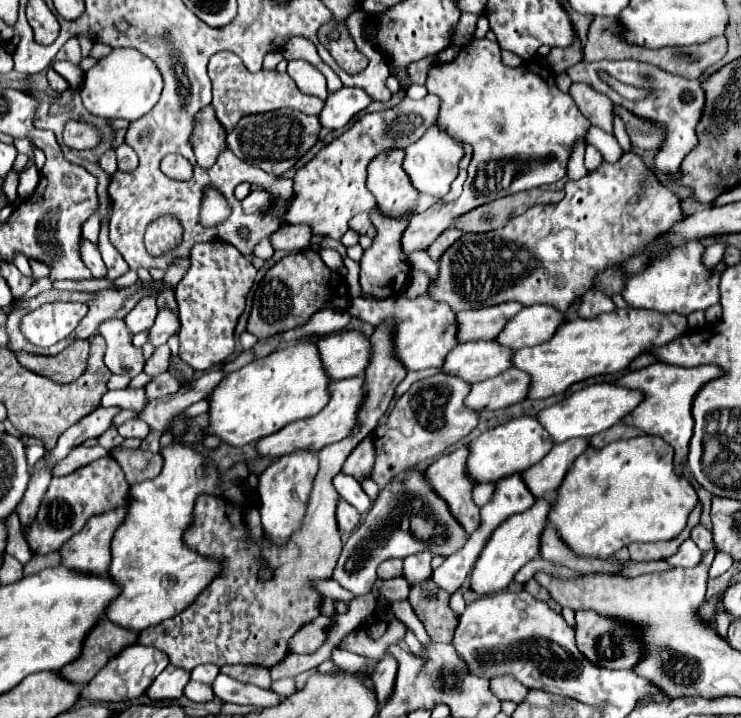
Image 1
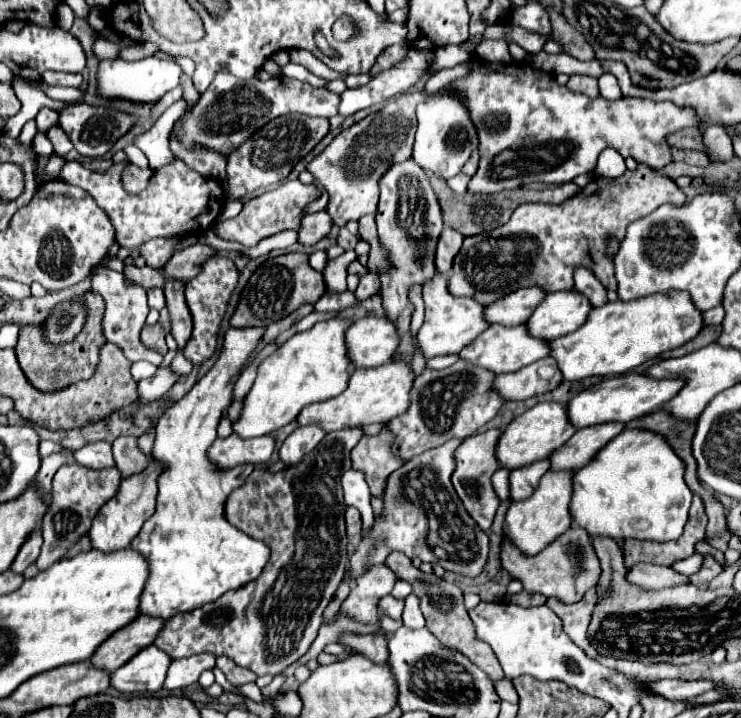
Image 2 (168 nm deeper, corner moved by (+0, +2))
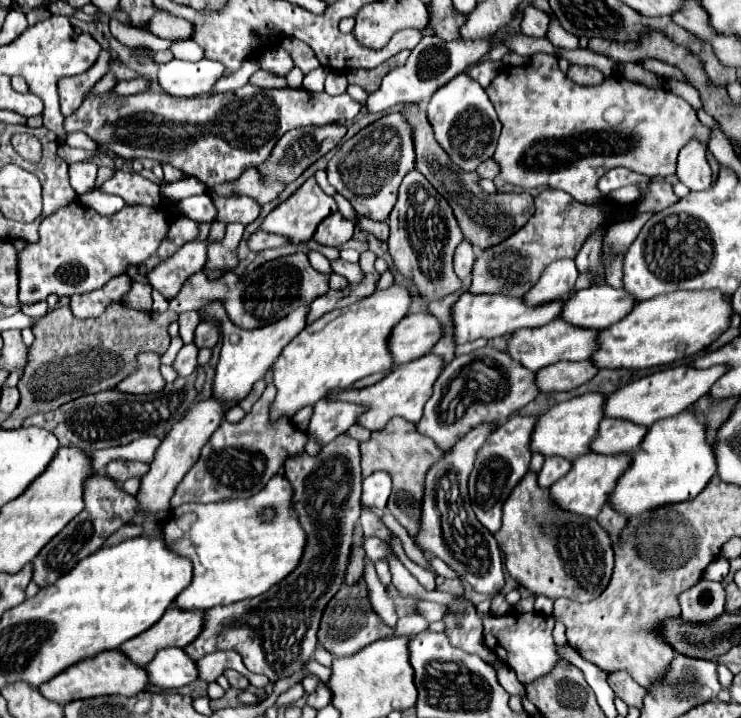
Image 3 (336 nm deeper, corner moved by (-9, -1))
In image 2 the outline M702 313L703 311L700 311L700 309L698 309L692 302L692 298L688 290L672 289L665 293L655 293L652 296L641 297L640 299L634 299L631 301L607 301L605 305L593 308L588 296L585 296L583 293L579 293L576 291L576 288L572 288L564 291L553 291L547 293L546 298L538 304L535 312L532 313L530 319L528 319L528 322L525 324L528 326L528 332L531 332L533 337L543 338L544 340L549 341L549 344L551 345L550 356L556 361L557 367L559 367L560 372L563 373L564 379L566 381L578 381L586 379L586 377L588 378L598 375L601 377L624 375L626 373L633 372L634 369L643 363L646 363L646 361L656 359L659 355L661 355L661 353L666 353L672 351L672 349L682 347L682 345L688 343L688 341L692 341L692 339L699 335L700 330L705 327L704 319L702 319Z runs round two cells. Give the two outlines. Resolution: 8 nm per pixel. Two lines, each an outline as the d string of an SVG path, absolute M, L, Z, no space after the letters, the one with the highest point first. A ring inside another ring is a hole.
M576 288L567 289L564 291L553 291L546 294L546 298L542 300L532 313L528 322L528 332L533 334L533 337L543 338L546 341L552 341L558 337L567 335L576 331L579 327L584 325L589 317L589 313L593 307L588 296L576 291Z
M672 289L631 301L607 301L605 305L592 309L582 327L549 341L550 356L556 361L566 381L578 381L598 375L601 377L624 375L633 372L646 361L656 359L661 353L672 351L692 341L705 327L702 313L703 311L700 311L692 302L688 290Z

